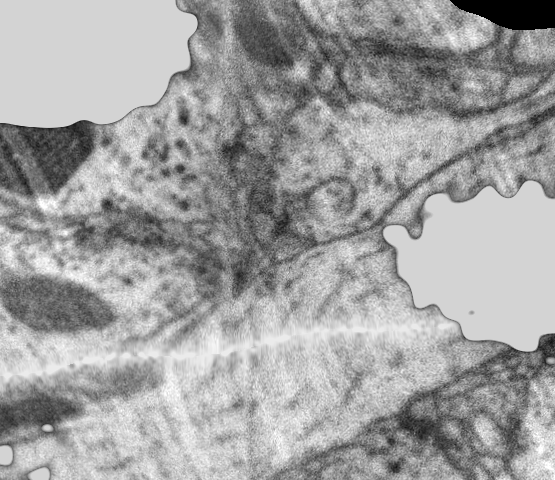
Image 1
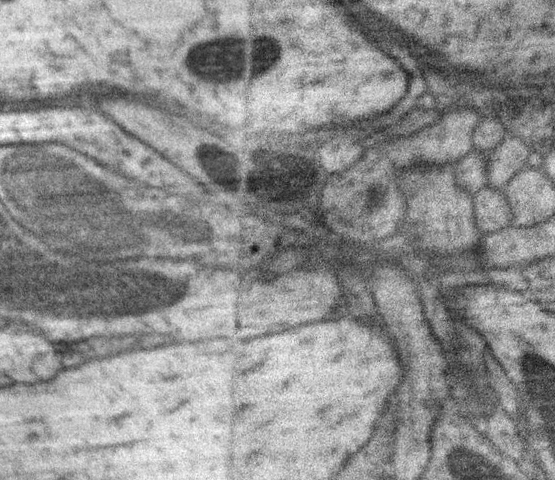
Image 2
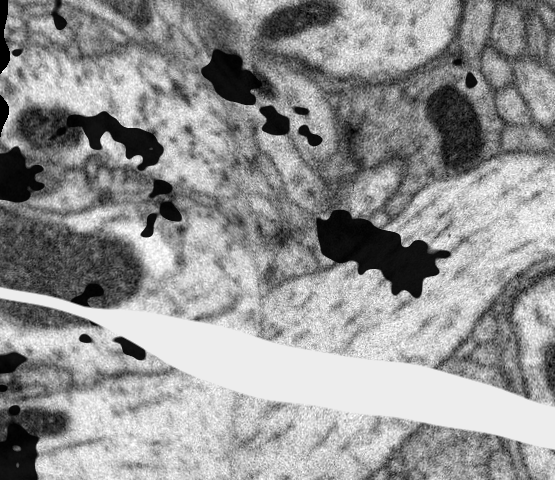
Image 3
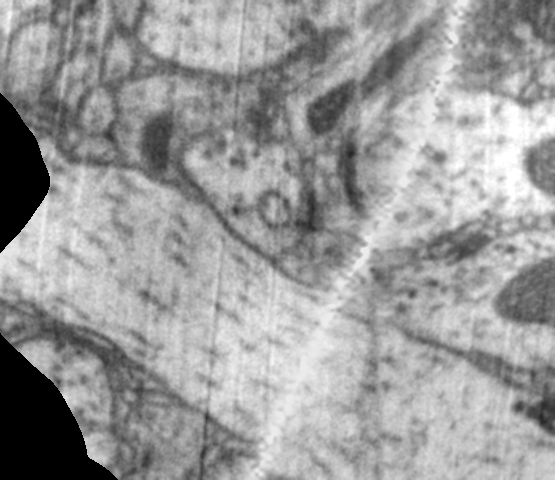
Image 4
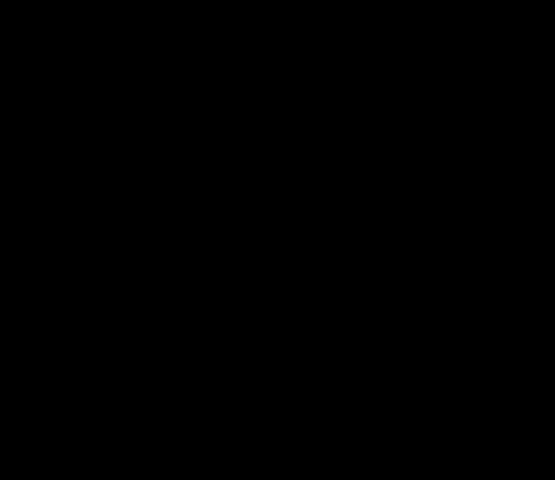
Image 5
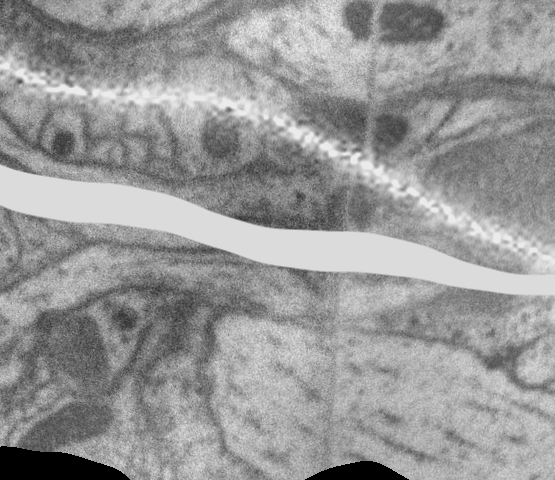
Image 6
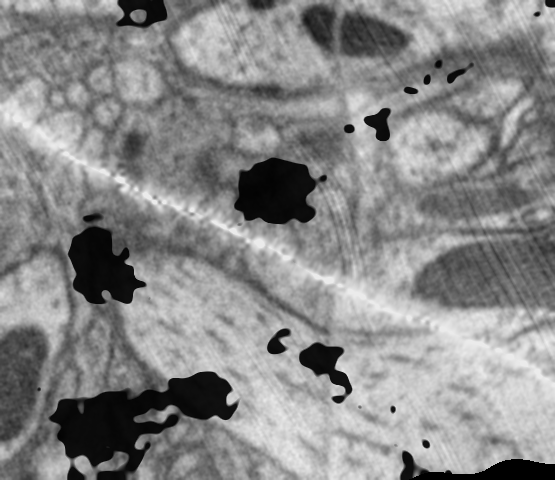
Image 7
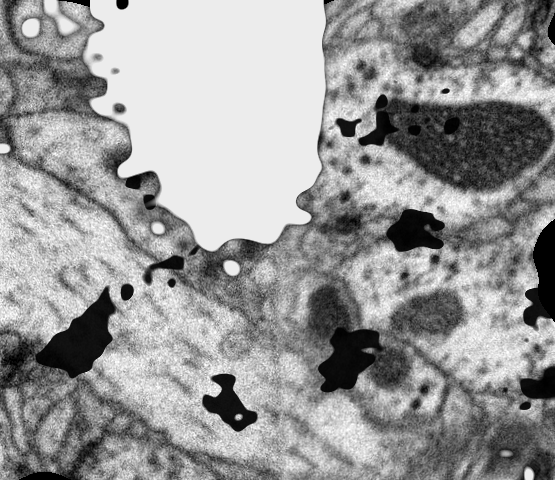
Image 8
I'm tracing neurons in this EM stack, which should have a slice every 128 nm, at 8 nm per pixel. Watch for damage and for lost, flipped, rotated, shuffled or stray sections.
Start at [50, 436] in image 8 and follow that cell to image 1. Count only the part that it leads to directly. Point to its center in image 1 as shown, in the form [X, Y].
[488, 429]

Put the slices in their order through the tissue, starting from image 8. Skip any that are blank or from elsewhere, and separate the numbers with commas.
8, 1, 4, 3, 7, 2, 6

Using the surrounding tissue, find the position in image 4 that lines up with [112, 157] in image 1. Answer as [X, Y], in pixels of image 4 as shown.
[483, 175]

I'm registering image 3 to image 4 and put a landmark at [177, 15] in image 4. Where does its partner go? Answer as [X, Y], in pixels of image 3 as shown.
[438, 0]

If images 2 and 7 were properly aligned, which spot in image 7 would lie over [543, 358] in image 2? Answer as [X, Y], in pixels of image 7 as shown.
[30, 309]

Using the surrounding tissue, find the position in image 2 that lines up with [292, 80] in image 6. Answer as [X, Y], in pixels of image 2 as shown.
[325, 134]

